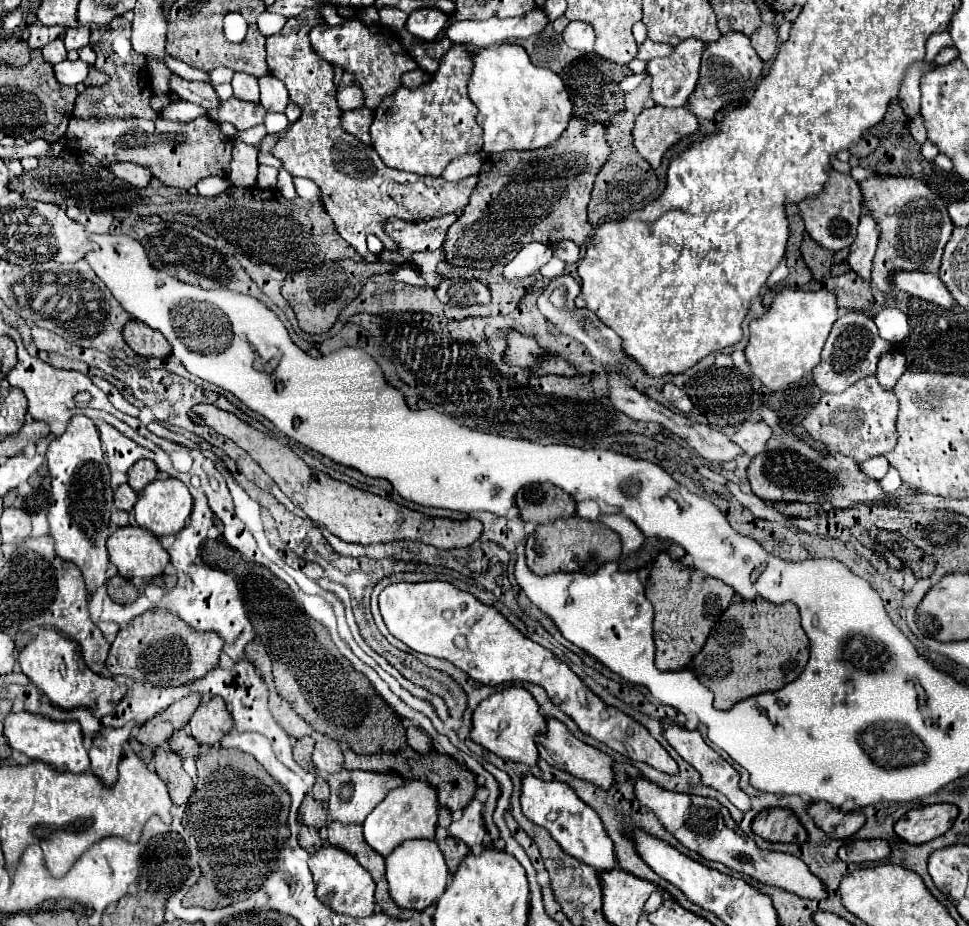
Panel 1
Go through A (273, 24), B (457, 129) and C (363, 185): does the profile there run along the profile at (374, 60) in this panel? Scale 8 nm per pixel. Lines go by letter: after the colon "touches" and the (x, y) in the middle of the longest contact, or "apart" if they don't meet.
A: apart
B: touches (387, 96)
C: touches (315, 49)

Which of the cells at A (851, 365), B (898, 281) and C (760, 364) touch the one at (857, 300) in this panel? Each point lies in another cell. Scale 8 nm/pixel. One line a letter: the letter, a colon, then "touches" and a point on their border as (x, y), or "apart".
A: touches (858, 310)
B: apart
C: touches (833, 292)

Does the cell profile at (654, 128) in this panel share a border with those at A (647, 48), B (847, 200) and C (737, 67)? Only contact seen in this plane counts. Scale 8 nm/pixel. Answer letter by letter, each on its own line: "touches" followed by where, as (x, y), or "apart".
A: apart
B: apart
C: touches (694, 114)

